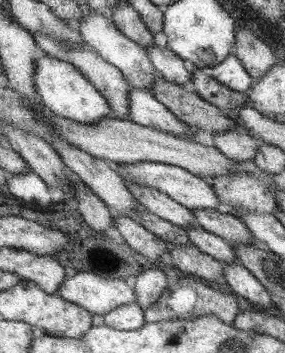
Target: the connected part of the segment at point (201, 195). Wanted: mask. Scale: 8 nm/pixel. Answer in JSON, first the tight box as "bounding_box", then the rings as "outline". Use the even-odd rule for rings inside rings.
{"bounding_box":[113,161,220,209],"outline":[[[147,161],[135,164],[117,164],[113,167],[126,181],[134,181],[138,185],[147,185],[153,189],[158,189],[187,209],[217,209],[220,205],[220,199],[215,195],[214,187],[210,184],[210,181],[193,175],[190,171],[181,167],[166,165],[165,163],[149,163]]]}

